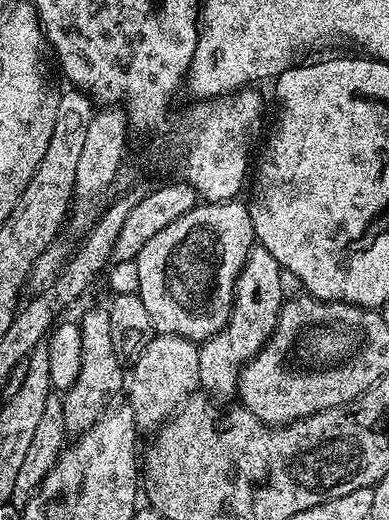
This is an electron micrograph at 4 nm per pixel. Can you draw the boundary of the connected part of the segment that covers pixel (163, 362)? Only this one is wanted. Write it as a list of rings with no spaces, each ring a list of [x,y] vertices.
[[[156,334],[153,341],[149,341],[149,349],[137,357],[137,361],[130,364],[129,382],[125,387],[126,402],[131,404],[136,428],[140,432],[154,433],[182,408],[183,404],[196,394],[199,387],[199,349],[190,339],[180,335]]]

